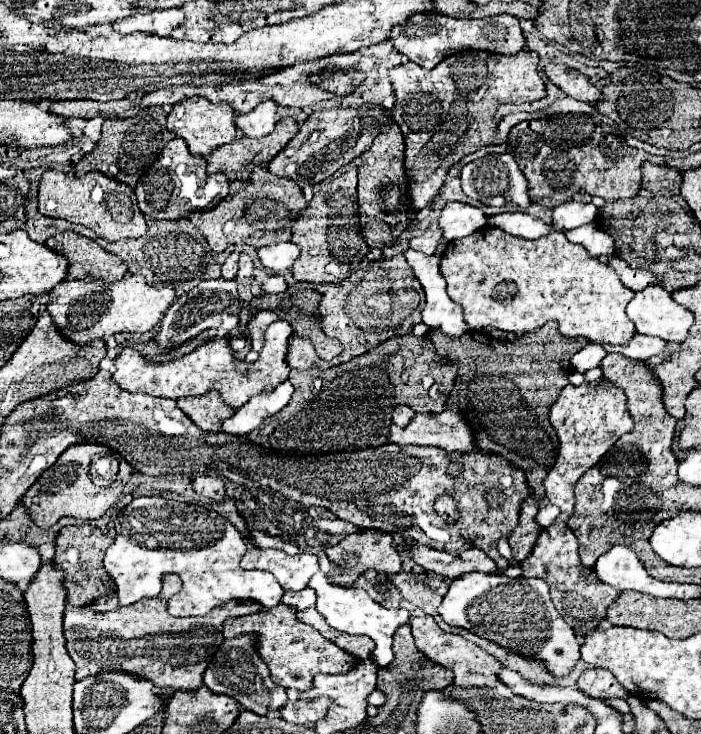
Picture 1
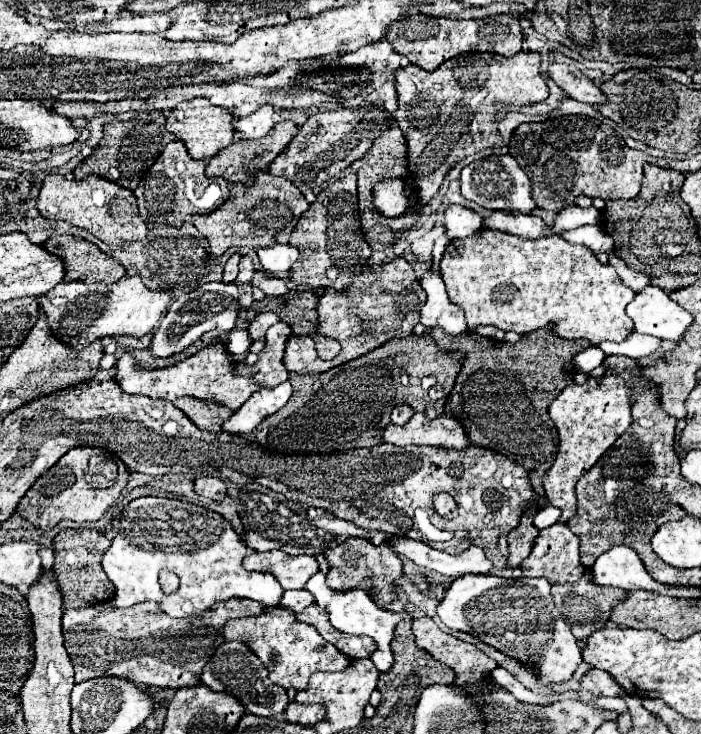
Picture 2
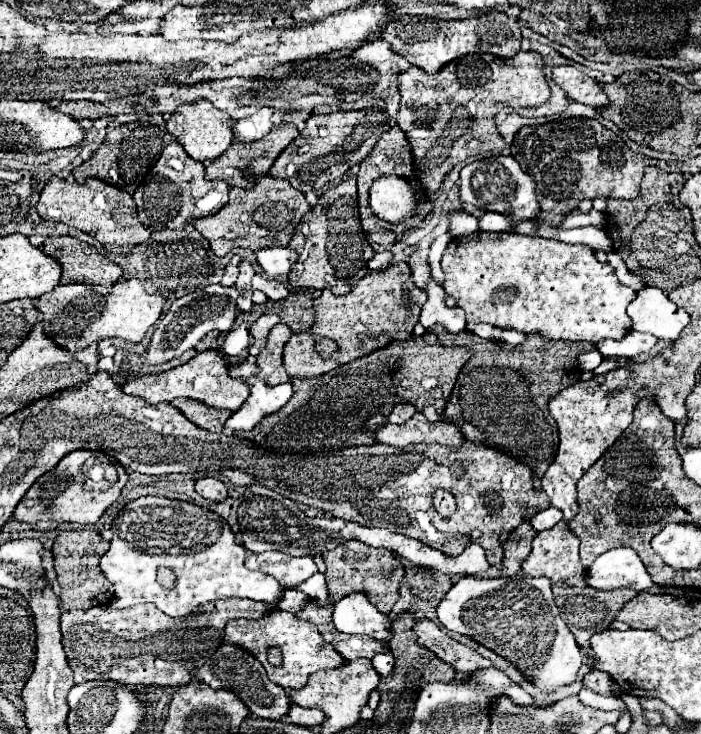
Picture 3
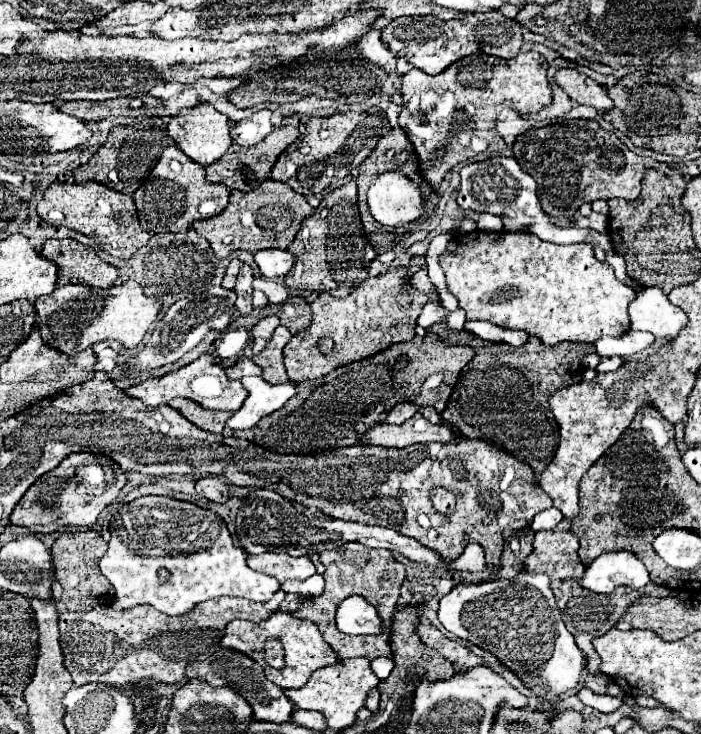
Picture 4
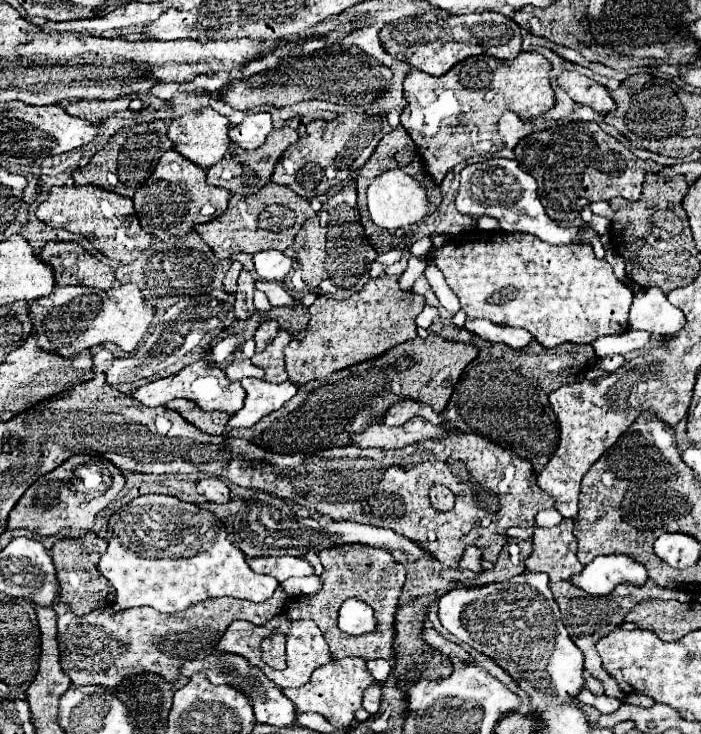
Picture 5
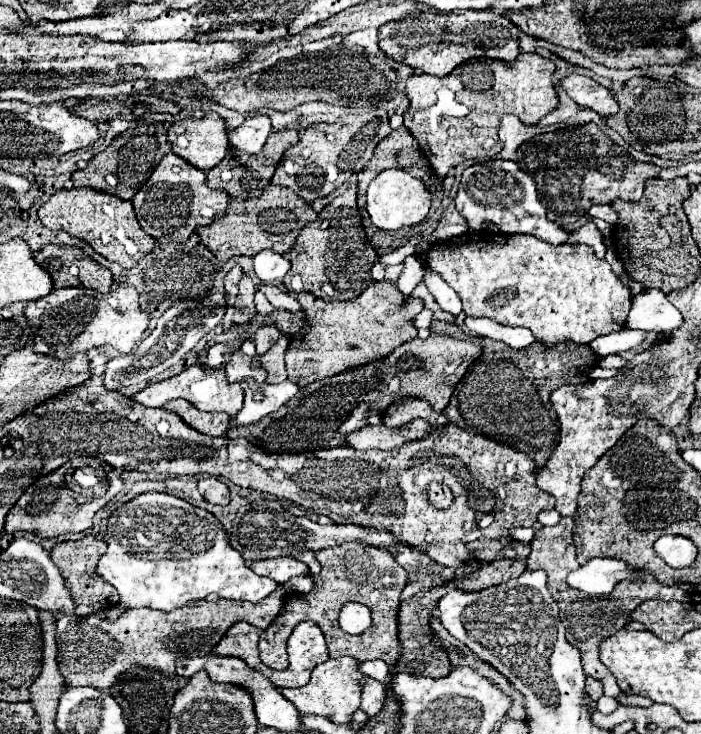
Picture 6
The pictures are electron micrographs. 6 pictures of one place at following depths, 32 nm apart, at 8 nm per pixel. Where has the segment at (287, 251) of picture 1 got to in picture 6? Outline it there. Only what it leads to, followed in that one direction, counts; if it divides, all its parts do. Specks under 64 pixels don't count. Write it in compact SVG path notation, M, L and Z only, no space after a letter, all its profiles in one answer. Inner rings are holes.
M264 250L252 258L254 274L262 284L280 284L282 278L290 270L290 262L284 260L280 254Z

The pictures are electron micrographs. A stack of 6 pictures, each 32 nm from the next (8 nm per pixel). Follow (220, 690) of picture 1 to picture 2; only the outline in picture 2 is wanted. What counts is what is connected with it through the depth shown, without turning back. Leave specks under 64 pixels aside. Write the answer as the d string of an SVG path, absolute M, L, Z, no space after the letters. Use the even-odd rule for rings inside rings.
M224 642L214 652L212 662L208 662L204 666L204 670L200 672L200 682L216 692L226 690L226 692L234 694L244 704L244 708L256 716L270 718L270 716L282 714L284 708L288 706L286 690L280 686L274 686L270 682L268 670L262 666L262 662L254 656L254 652L244 642Z

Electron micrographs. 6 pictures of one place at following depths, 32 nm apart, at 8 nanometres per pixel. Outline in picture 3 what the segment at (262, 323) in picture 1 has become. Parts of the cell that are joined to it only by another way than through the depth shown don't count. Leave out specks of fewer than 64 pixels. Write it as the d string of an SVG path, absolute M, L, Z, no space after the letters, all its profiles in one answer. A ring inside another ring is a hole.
M264 314L264 316L260 316L260 318L252 324L252 328L250 328L250 336L254 338L254 344L250 346L250 354L252 354L252 356L258 356L258 354L260 354L260 350L264 348L266 340L268 340L268 332L270 332L278 322L280 322L280 318L278 318L276 314Z

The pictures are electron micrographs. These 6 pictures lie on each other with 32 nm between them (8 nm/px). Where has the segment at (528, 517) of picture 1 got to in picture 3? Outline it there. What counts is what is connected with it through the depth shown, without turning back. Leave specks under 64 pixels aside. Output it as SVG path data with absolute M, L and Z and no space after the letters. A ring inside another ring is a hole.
M530 520L524 522L520 528L516 528L504 546L504 572L506 576L514 576L520 570L522 560L532 550L532 540L536 536L536 530L530 526Z

